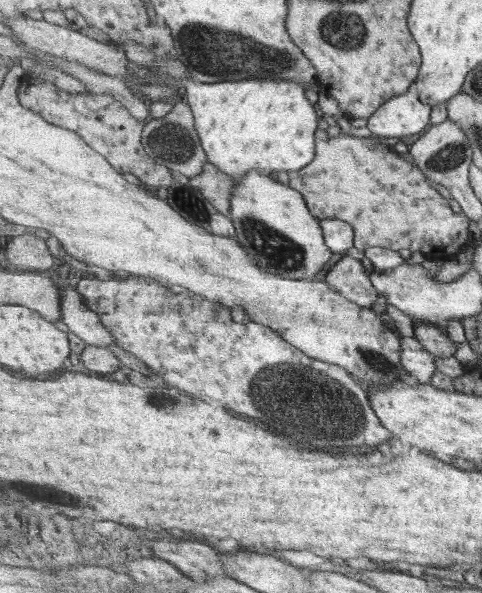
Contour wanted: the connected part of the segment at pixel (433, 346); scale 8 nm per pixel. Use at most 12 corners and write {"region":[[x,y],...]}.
{"region":[[413,320],[414,336],[426,351],[451,357],[455,341],[425,320]]}

